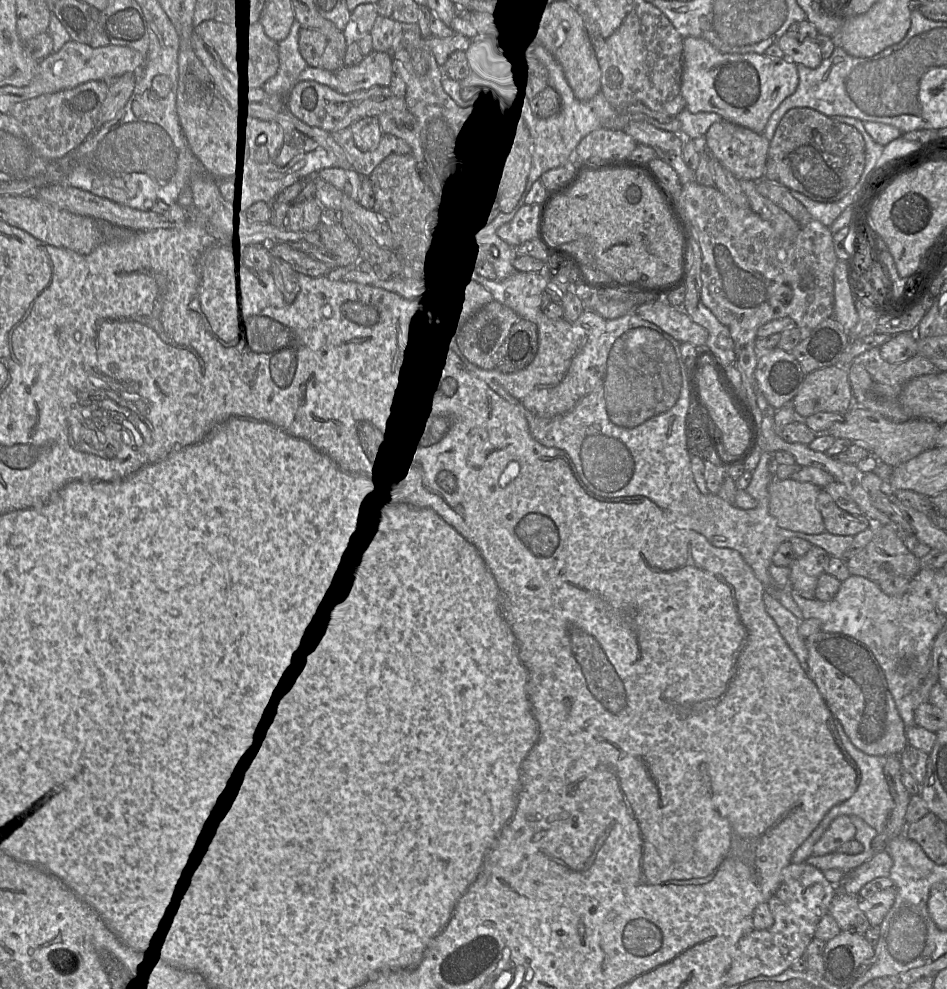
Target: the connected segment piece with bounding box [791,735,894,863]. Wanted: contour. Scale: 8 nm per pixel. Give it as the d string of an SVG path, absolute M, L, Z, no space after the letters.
M847 735L840 736L840 738L846 751L859 769L860 781L858 788L851 798L830 809L809 837L795 850L791 859L792 863L805 862L806 859L812 856L813 846L821 838L830 823L838 816L858 816L875 829L877 833L881 833L884 830L887 819L894 808L894 800L891 796L889 785L884 775L885 757L871 756L863 753L853 745Z

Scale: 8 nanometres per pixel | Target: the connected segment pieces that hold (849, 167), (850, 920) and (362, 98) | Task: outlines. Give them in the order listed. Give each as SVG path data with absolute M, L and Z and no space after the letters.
M796 107L782 117L770 141L765 179L779 183L821 203L844 198L858 183L866 164L866 147L853 126L807 107Z
M837 893L832 899L828 914L835 919L841 931L864 935L870 927L859 901L857 896L846 893Z
M316 81L298 82L286 98L289 111L309 126L322 128L334 133L366 116L378 117L380 114L406 109L405 98L395 95L389 87L374 86L368 90L343 94Z

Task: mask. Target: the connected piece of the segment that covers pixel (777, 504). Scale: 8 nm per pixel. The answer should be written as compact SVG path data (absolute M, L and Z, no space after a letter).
M772 475L768 486L769 513L784 529L810 535L825 532L821 512L817 507L820 488L793 479L781 480Z

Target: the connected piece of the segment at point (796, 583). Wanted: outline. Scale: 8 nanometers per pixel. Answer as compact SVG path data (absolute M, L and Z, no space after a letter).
M812 545L804 556L796 558L789 566L792 589L805 599L816 599L817 581L826 573L830 557L824 549Z

